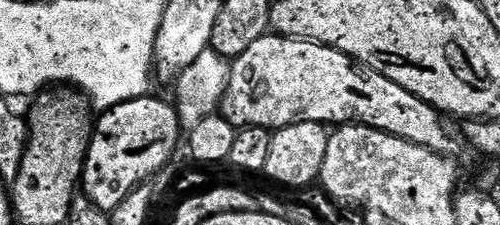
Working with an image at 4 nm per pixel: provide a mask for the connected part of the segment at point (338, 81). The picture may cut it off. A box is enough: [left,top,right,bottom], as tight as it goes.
[219,32,447,154]

